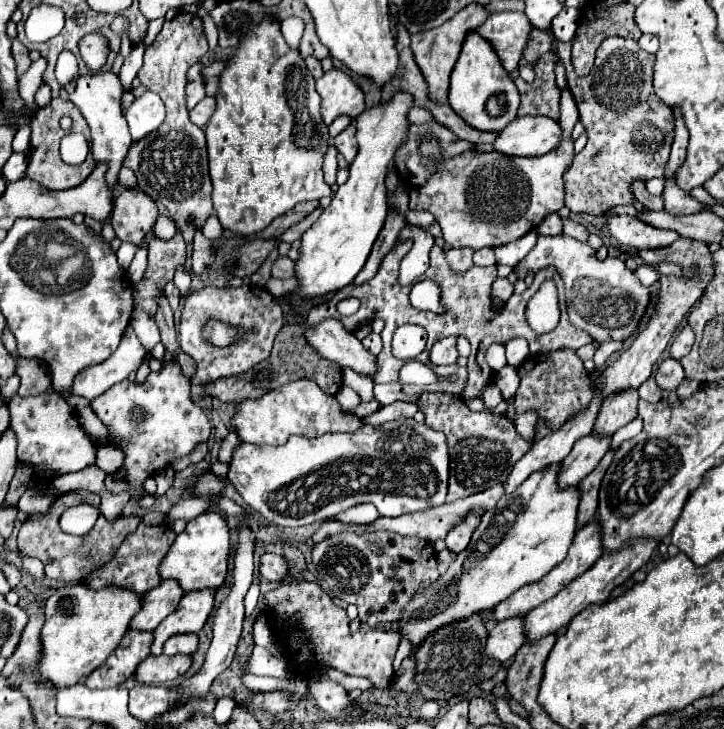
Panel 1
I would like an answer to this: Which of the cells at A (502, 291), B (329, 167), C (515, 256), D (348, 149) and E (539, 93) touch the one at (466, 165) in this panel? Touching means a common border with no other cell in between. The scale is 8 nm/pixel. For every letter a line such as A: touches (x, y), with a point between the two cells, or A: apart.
A: apart
B: apart
C: touches (516, 239)
D: apart
E: touches (559, 105)

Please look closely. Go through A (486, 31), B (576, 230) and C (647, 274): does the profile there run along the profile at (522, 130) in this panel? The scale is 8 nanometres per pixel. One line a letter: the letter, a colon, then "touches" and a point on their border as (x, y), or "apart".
A: apart
B: apart
C: apart

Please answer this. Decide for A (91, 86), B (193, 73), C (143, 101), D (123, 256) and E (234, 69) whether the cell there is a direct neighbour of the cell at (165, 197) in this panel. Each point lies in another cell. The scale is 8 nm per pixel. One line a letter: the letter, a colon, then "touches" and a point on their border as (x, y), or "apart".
A: touches (127, 152)
B: touches (186, 85)
C: touches (164, 118)
D: apart
E: touches (208, 170)

